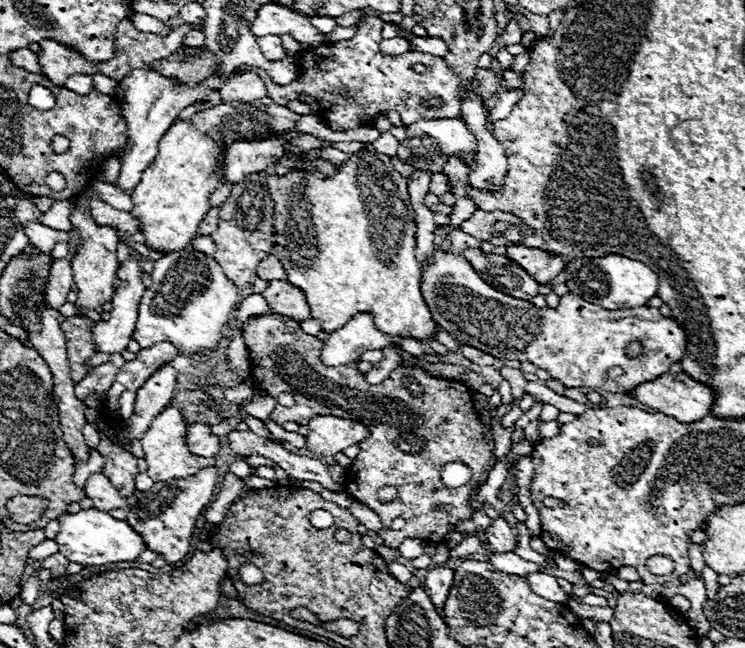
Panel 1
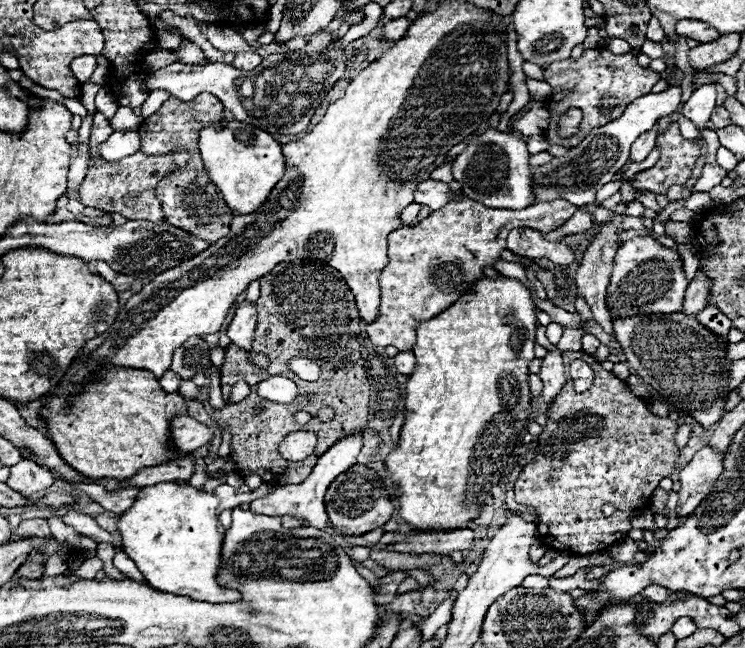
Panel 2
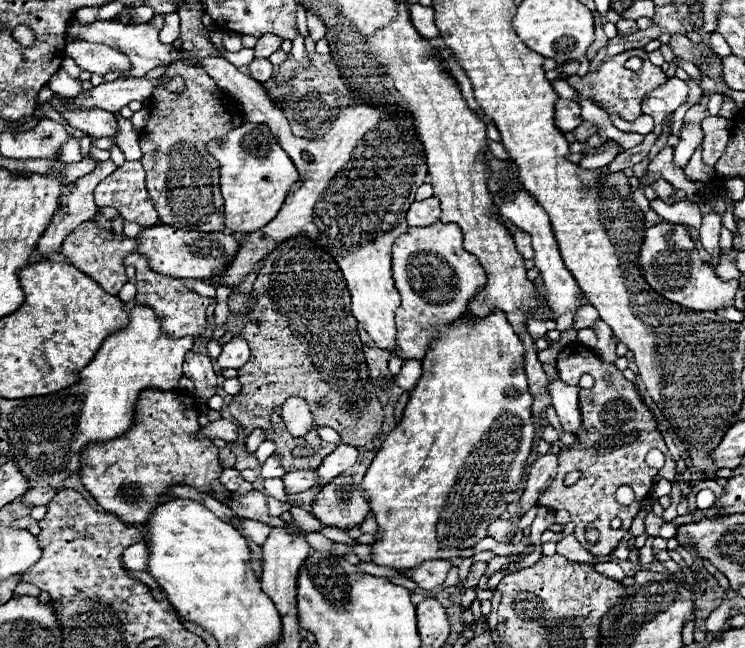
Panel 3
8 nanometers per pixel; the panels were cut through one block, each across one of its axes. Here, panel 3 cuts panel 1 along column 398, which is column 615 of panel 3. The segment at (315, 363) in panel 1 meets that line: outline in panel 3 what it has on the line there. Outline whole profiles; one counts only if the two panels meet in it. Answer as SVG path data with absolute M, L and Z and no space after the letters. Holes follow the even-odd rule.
M568 346L568 356L558 358L556 368L560 378L566 384L578 386L582 374L590 374L594 378L592 388L580 388L578 400L580 400L580 416L584 432L580 430L576 434L576 442L572 446L566 446L564 452L558 452L558 476L554 478L552 486L538 498L540 506L548 506L554 510L566 510L576 524L576 540L592 554L596 556L608 556L614 546L626 536L630 530L632 518L640 512L640 502L648 498L654 478L666 478L670 482L676 480L676 462L668 454L668 448L662 440L662 434L656 428L656 420L652 418L650 410L640 400L636 388L632 382L628 382L622 372L608 362L602 362L590 348L586 346ZM610 374L612 382L608 384L604 376ZM592 400L592 402L588 402ZM658 448L664 454L664 466L660 470L646 466L644 458L650 450ZM580 470L582 478L574 486L564 484L564 476L568 472ZM618 486L630 486L634 490L634 502L626 508L614 508L614 492ZM612 522L620 522L618 528L612 526ZM584 524L594 524L600 532L600 542L588 544L584 540Z

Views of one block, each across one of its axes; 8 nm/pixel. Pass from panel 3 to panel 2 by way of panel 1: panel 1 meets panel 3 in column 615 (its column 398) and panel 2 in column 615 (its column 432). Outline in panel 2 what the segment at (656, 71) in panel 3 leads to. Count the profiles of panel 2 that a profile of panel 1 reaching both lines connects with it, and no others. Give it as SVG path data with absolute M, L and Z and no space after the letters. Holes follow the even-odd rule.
M600 48L585 50L578 60L568 58L568 60L560 60L560 62L550 64L544 70L544 80L552 86L552 94L548 98L550 126L546 130L546 140L550 144L574 148L576 144L580 144L580 140L584 140L584 136L588 136L588 132L592 128L604 126L606 122L616 120L632 100L648 94L652 90L652 86L660 80L660 74L652 72L650 68L640 68L636 62L636 56L632 56L632 54L616 56L616 54L610 54L608 50ZM562 88L568 88L568 94L564 94ZM574 106L584 112L580 130L572 138L558 138L558 134L556 134L558 118L568 108L574 108Z

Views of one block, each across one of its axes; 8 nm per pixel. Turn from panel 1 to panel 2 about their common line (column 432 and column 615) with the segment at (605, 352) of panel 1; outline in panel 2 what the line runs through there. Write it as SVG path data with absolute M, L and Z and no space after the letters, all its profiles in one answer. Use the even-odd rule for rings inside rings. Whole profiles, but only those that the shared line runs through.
M636 236L624 242L614 256L614 268L606 292L606 306L612 318L644 316L644 314L674 314L682 310L686 276L678 252L664 248L650 236Z

